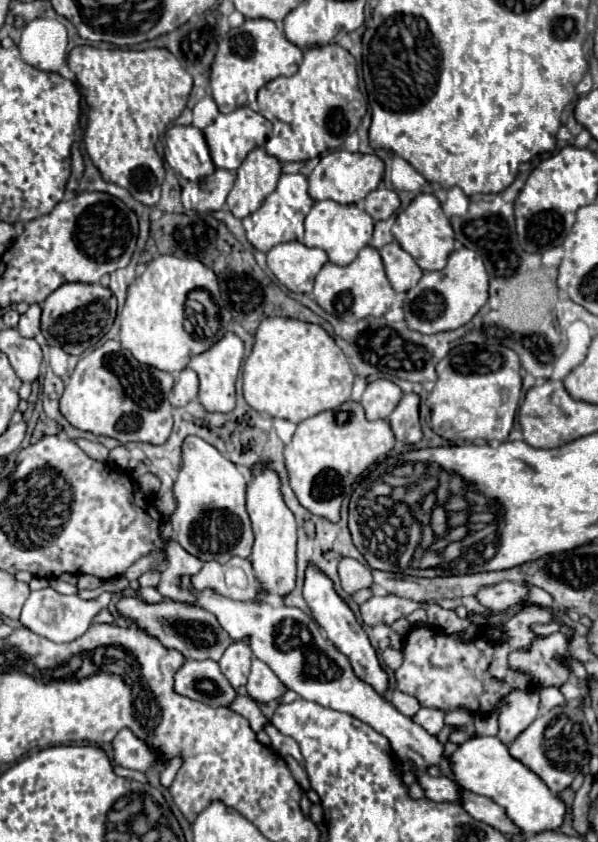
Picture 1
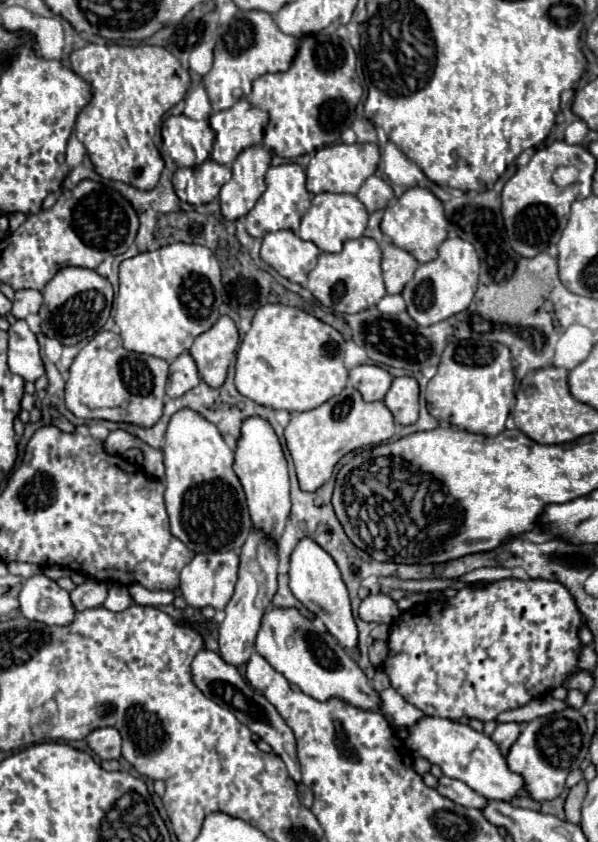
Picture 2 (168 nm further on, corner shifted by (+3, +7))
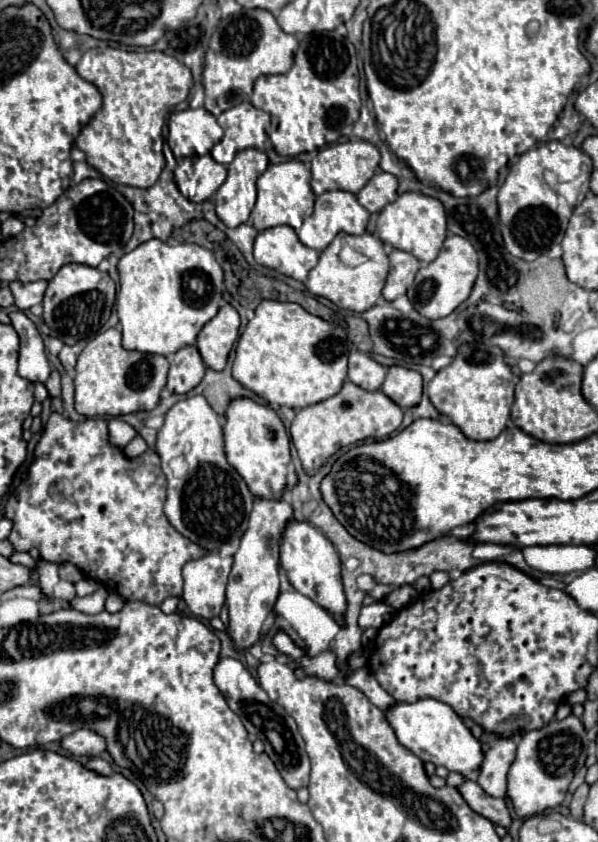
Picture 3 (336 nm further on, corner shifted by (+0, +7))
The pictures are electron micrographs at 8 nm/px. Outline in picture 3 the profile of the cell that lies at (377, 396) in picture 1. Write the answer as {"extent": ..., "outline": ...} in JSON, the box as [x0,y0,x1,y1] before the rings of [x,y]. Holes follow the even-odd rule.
{"extent":[349,352,387,392],"outline":[[[351,352],[349,356],[349,380],[363,390],[375,392],[381,390],[385,380],[387,368],[383,368],[379,362],[375,362],[371,356],[361,352]]]}

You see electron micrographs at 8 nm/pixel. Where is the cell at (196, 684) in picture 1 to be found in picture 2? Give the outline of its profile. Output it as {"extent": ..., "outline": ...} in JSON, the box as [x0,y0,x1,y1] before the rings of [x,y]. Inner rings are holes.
{"extent":[192,650,300,782],"outline":[[[202,650],[196,654],[194,662],[192,662],[192,676],[194,676],[194,684],[210,698],[214,700],[218,706],[224,706],[228,710],[232,710],[234,704],[234,714],[240,722],[244,722],[256,736],[260,736],[264,742],[268,742],[272,746],[272,752],[276,756],[282,758],[282,762],[286,764],[288,774],[292,776],[294,782],[300,782],[300,764],[298,764],[298,754],[296,754],[296,738],[292,728],[284,722],[284,718],[280,718],[278,710],[256,690],[252,688],[244,676],[238,672],[236,666],[228,664],[222,660],[220,654],[212,652],[212,650]]]}

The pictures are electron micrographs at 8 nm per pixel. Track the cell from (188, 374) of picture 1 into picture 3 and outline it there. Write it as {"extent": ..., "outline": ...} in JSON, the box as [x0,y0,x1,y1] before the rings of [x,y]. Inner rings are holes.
{"extent":[167,346,205,394],"outline":[[[185,346],[171,358],[167,390],[171,394],[187,394],[191,392],[205,374],[205,364],[195,346]]]}

